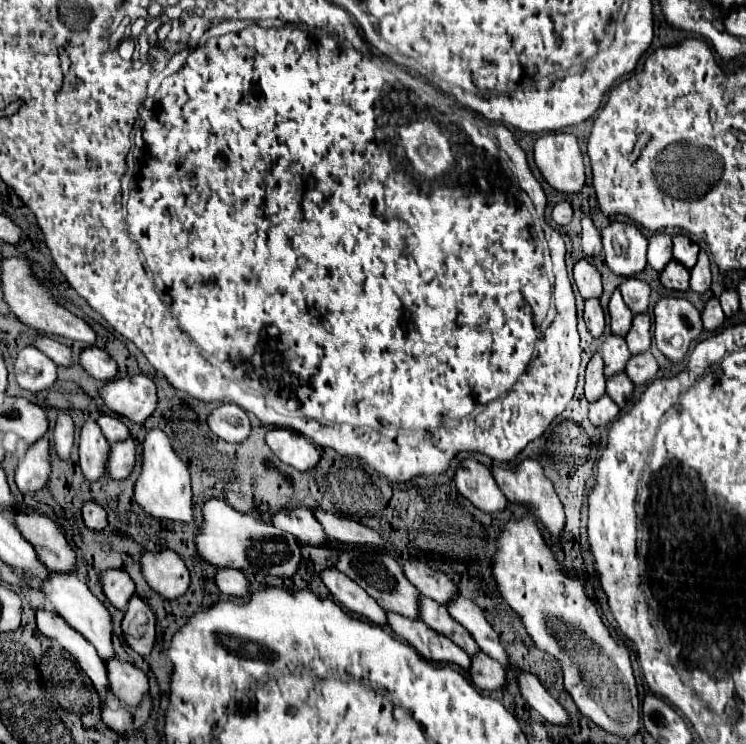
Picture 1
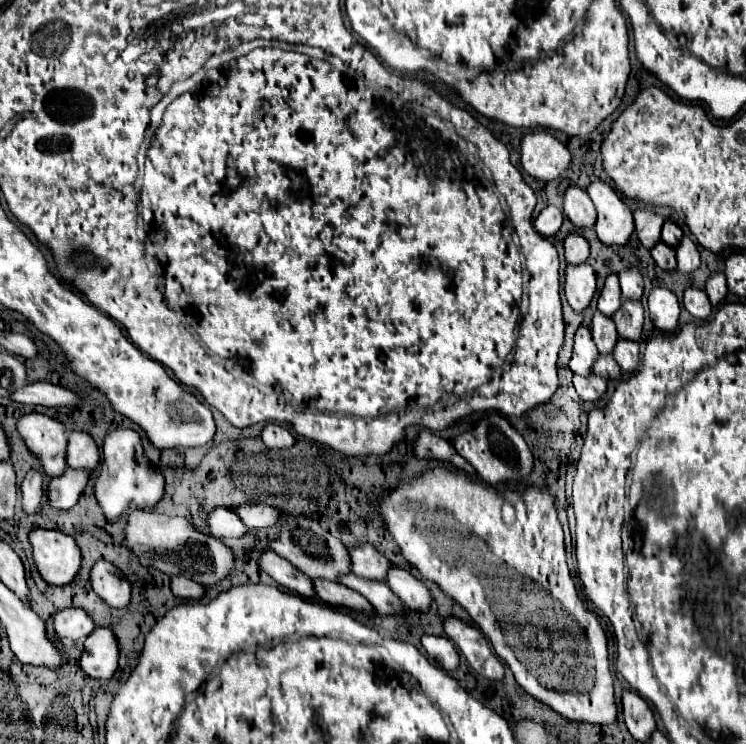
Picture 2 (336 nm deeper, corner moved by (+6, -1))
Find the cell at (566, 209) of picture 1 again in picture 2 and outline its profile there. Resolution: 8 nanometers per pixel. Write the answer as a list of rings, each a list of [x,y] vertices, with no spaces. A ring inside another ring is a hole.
[[[548,205],[546,209],[540,211],[540,215],[536,217],[534,225],[536,225],[536,229],[538,229],[544,237],[548,237],[548,235],[554,235],[554,233],[562,227],[562,219],[564,219],[562,211],[560,211],[558,207]]]

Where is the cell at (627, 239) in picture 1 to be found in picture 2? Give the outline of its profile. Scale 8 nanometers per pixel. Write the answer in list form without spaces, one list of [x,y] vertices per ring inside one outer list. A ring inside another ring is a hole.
[[[596,181],[590,183],[588,195],[596,205],[598,219],[596,219],[596,235],[604,245],[626,245],[634,231],[632,211],[622,203],[622,199],[614,193],[608,183]]]

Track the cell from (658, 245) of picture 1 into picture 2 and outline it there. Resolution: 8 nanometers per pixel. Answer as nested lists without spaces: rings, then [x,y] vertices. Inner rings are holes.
[[[636,211],[634,223],[636,223],[636,235],[638,235],[640,243],[646,249],[652,249],[660,241],[660,231],[662,231],[664,219],[660,215],[656,215],[654,211]]]

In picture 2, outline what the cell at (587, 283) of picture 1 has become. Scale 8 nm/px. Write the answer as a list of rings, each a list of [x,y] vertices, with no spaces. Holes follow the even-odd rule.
[[[574,233],[564,239],[564,251],[566,251],[566,263],[568,265],[584,263],[584,261],[588,261],[588,255],[590,255],[588,241],[580,235],[574,235]]]

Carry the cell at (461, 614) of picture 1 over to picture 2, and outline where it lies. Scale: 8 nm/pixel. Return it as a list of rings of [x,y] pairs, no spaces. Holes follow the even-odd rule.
[[[392,567],[388,573],[388,587],[404,601],[408,609],[418,611],[418,613],[424,613],[430,609],[432,595],[428,587],[424,585],[422,579],[414,577],[410,571]]]

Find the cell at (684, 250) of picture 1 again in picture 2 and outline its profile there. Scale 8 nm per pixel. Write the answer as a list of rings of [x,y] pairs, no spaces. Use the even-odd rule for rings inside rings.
[[[666,221],[666,223],[664,223],[664,227],[662,227],[662,241],[664,241],[664,243],[668,243],[670,247],[676,247],[676,245],[680,243],[680,237],[684,237],[682,229],[680,229],[678,225],[674,225],[674,223]]]

